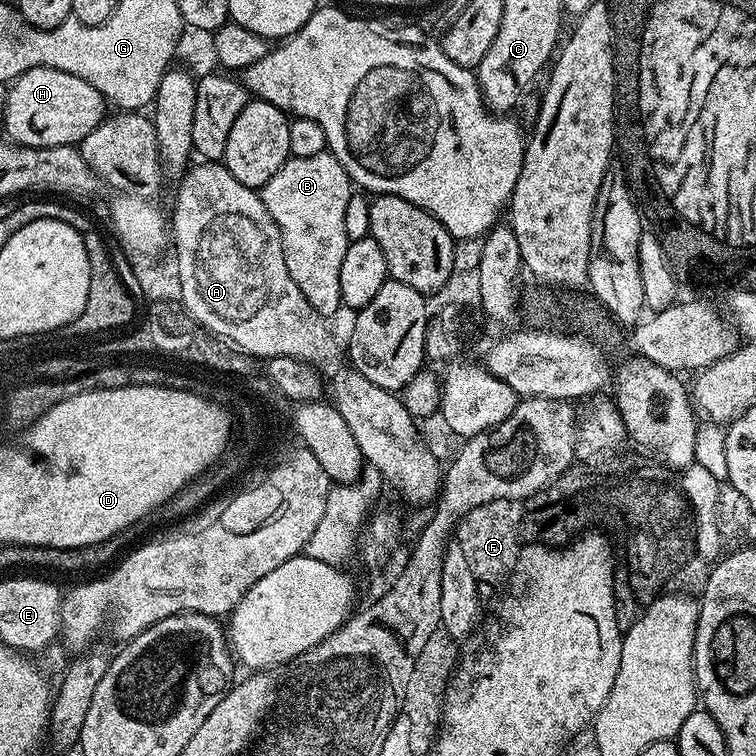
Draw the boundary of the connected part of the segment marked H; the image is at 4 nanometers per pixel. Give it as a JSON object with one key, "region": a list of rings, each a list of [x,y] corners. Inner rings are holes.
{"region":[[[31,68],[8,88],[3,135],[23,148],[49,148],[50,146],[76,146],[106,119],[104,95],[90,82],[57,68]]]}

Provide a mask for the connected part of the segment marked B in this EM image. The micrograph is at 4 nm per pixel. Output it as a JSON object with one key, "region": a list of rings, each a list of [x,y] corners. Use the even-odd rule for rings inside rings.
{"region":[[[325,150],[322,154],[314,154],[314,158],[292,156],[260,193],[284,235],[284,257],[290,278],[294,278],[306,302],[310,302],[320,316],[332,318],[342,308],[338,273],[342,270],[342,257],[350,243],[345,214],[347,203],[354,195],[352,179],[338,158]]]}

